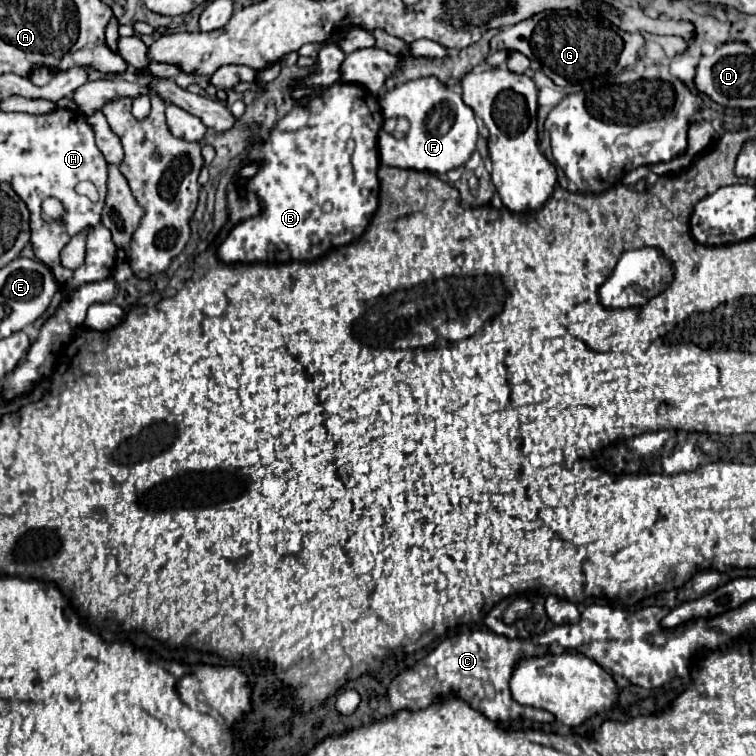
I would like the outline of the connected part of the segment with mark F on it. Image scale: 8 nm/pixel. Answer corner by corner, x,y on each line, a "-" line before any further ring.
417,78
395,86
379,96
385,118
407,118
409,132
397,140
389,134
379,134
379,158
385,166
403,170
427,170
437,176
453,168
465,166
477,144
477,122
473,110
461,100
461,94
443,86
439,78

